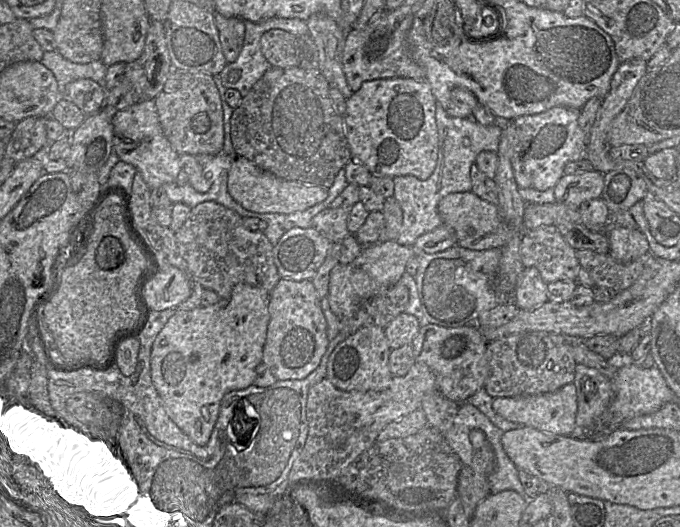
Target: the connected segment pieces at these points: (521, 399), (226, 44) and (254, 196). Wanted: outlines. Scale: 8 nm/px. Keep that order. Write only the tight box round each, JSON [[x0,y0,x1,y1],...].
[[493,383,577,435],[214,13,245,63],[227,157,328,215]]

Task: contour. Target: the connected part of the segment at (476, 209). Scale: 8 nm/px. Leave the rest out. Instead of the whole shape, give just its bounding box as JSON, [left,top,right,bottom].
[438,192,513,250]

